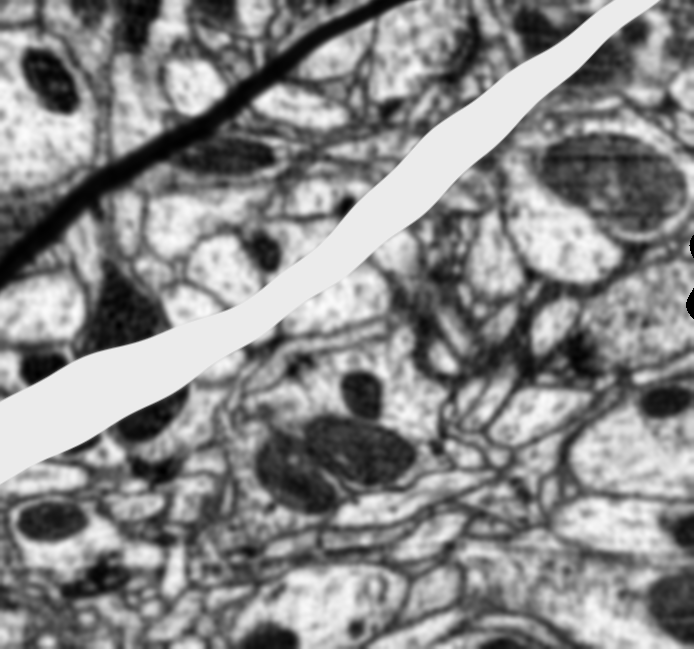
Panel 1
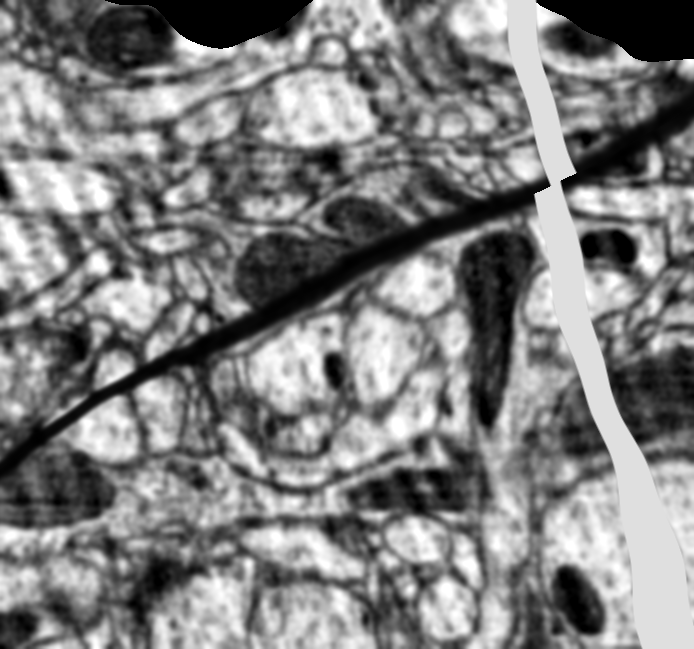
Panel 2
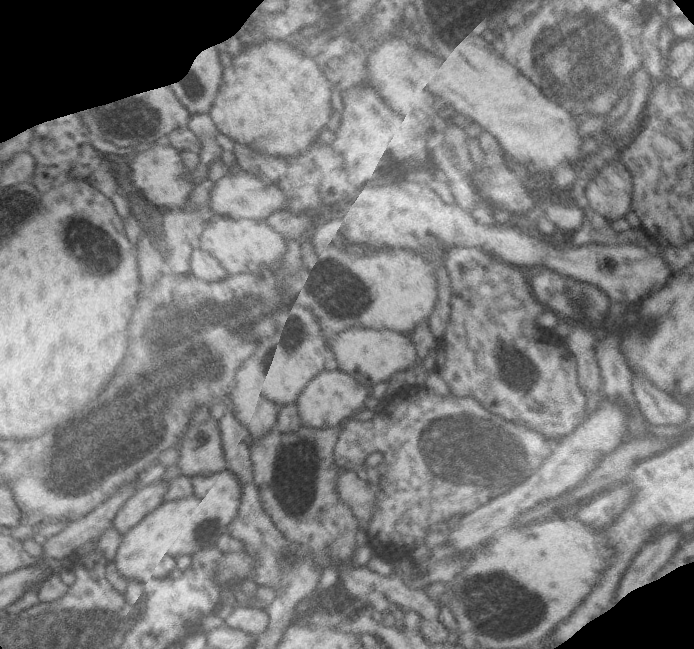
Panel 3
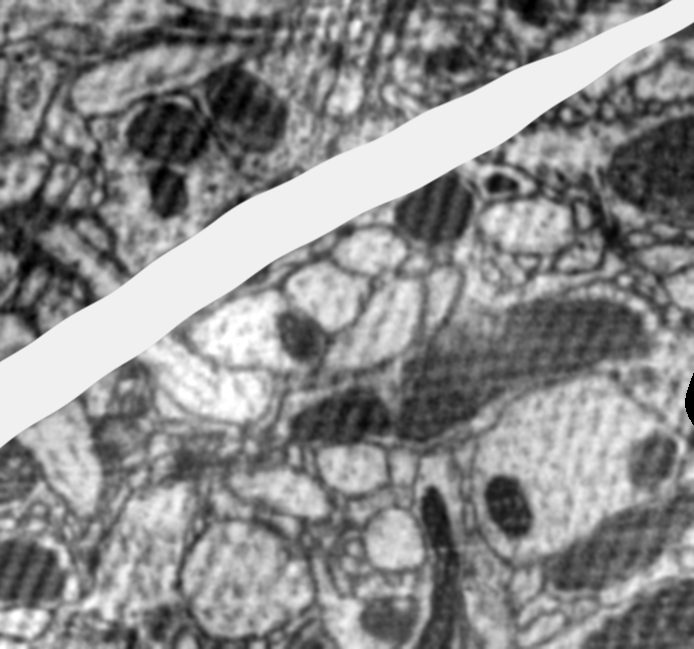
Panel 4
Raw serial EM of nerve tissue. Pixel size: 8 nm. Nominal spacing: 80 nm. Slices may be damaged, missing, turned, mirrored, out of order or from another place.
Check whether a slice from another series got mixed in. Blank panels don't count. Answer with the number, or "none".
none

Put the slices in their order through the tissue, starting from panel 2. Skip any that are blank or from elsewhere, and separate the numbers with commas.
2, 1, 4, 3

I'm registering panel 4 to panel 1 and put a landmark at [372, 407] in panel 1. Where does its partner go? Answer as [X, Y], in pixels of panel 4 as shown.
[163, 188]

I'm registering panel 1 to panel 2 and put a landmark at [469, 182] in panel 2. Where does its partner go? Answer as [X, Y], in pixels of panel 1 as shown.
[200, 535]

